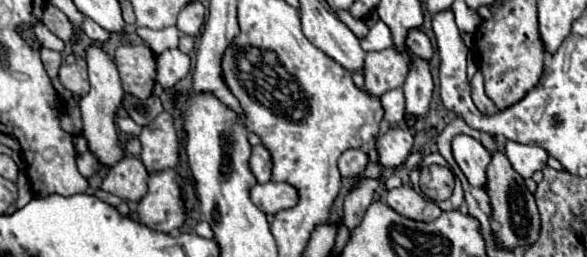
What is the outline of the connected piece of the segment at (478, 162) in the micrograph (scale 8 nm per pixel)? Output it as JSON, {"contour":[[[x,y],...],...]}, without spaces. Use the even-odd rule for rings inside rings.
{"contour":[[[458,135],[452,141],[452,151],[468,183],[472,187],[484,189],[486,187],[486,167],[490,165],[490,153],[482,147],[482,143],[468,135]]]}

